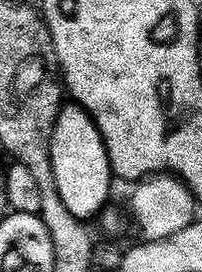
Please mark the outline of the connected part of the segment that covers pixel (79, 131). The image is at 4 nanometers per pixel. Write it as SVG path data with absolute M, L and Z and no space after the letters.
M63 103L62 109L58 112L50 139L50 161L52 174L56 178L56 190L60 190L60 198L64 198L64 206L68 206L68 210L74 217L86 222L89 221L89 216L97 217L107 207L106 199L110 196L110 180L112 181L110 159L96 122L79 104Z

